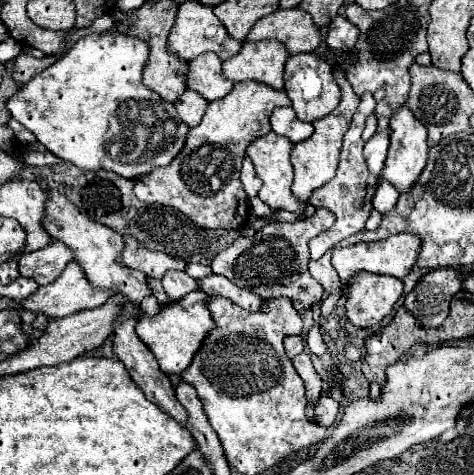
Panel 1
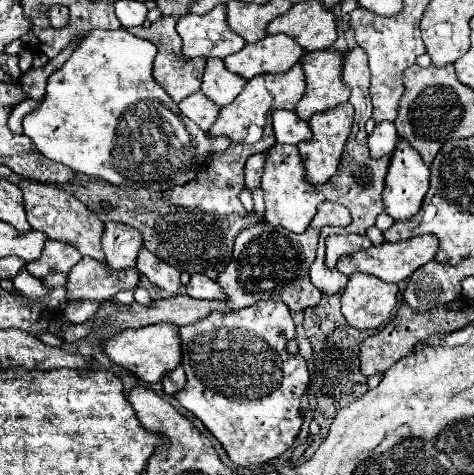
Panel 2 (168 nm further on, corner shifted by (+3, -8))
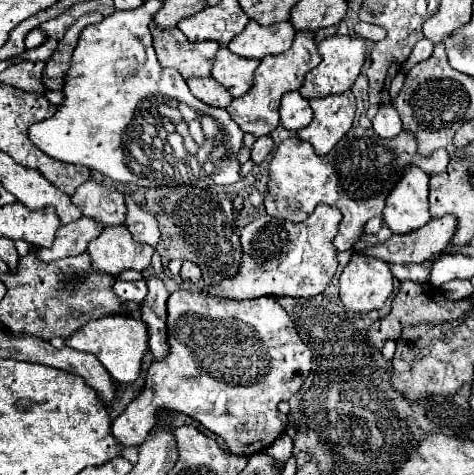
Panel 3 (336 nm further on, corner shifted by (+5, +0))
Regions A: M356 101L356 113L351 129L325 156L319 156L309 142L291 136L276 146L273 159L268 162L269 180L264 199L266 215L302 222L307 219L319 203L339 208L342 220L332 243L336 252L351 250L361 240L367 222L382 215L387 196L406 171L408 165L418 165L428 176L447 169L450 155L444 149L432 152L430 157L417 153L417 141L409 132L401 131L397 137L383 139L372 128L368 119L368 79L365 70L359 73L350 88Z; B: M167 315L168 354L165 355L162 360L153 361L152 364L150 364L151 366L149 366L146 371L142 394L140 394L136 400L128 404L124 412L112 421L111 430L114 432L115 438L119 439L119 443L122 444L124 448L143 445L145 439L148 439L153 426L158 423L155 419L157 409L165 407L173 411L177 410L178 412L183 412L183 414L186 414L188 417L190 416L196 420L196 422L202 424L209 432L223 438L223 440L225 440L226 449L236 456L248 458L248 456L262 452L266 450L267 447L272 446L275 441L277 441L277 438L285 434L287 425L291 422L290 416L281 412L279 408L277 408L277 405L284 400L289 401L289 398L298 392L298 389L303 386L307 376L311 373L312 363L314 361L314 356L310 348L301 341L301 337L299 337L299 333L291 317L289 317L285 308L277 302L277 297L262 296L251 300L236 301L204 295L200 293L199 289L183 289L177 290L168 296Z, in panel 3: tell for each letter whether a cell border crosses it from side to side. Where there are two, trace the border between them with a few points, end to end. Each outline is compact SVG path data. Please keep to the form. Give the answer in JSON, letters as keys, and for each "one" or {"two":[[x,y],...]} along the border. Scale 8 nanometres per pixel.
{"A":"one","B":"one"}

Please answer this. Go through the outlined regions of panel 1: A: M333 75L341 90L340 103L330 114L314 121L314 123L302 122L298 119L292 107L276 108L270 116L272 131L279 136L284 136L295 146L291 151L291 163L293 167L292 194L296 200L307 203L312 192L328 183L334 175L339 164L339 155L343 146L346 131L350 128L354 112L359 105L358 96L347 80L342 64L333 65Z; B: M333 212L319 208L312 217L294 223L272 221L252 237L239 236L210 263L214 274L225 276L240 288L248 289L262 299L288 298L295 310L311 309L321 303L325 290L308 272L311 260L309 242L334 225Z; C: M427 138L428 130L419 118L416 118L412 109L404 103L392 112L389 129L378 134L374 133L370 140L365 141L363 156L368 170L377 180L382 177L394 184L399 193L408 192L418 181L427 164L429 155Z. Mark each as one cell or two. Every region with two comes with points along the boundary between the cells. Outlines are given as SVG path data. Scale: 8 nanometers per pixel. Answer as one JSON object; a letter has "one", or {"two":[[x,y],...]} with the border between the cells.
{"A":{"two":[[313,123],[311,134],[295,145]]},"B":"one","C":{"two":[[389,129],[389,143],[381,176]]}}

